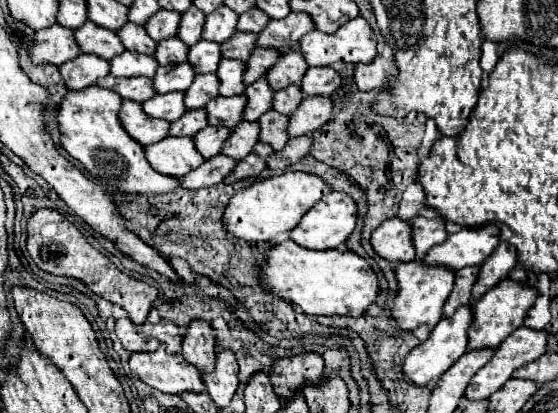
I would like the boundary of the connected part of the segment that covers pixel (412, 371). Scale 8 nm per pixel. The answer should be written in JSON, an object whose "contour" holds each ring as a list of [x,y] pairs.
{"contour":[[[470,304],[468,306],[460,306],[456,310],[456,314],[452,318],[442,318],[436,328],[432,330],[430,338],[426,342],[422,342],[420,346],[416,346],[404,360],[402,366],[402,378],[414,386],[428,386],[434,384],[464,352],[466,352],[466,328],[470,328]]]}

